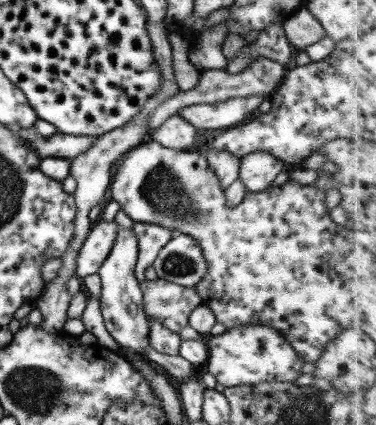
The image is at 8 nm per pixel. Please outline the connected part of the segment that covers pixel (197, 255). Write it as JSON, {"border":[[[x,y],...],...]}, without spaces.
{"border":[[[180,234],[161,248],[152,266],[159,279],[185,287],[194,287],[206,274],[206,259],[201,243],[195,238]]]}

